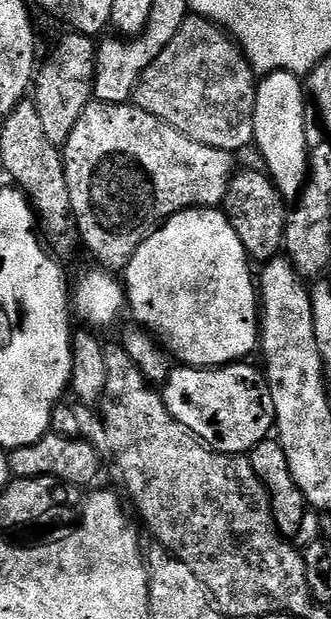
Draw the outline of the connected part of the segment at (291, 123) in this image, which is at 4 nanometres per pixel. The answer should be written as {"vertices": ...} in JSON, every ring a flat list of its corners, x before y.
{"vertices":[[272,71,259,82,254,110,254,143,266,162,264,167,270,180,287,201,297,200,308,178,307,110,308,95,299,76,290,71]]}

